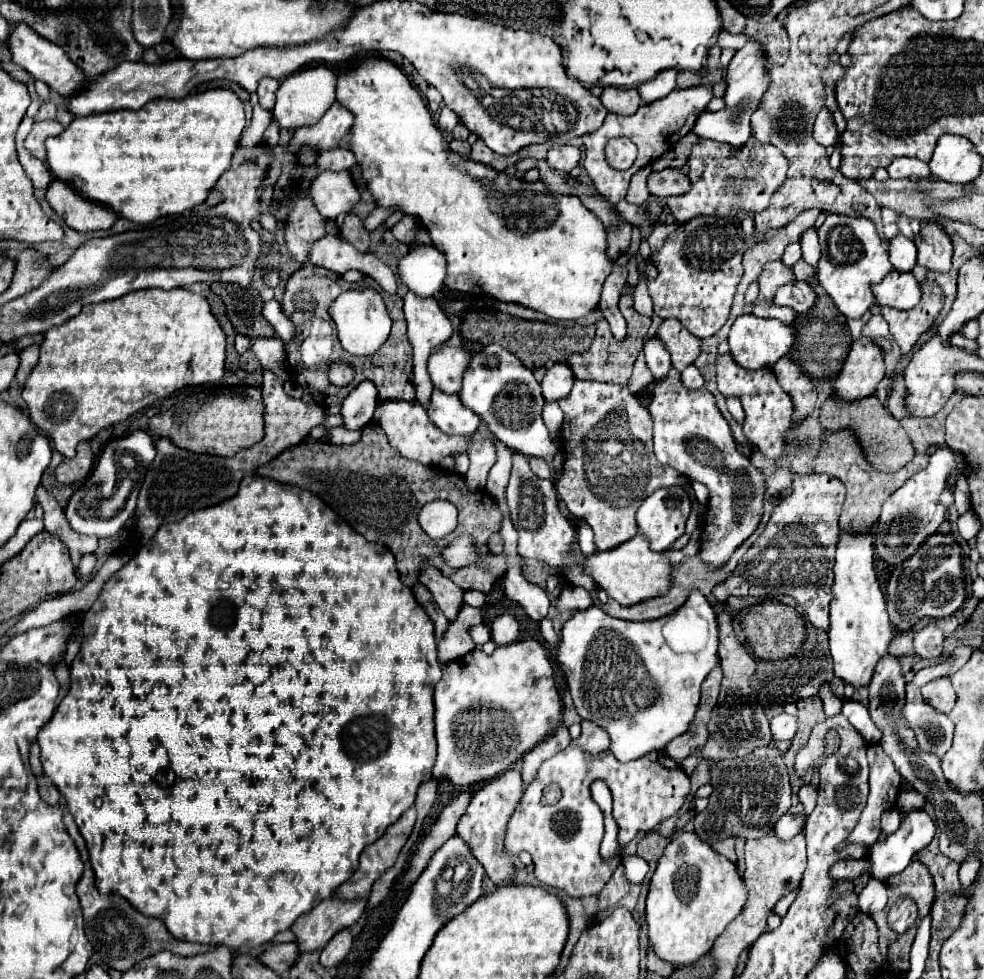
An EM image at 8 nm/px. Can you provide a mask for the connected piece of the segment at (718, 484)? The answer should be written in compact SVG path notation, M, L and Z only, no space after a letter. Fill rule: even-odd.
M672 368L668 378L654 386L648 412L654 420L654 454L658 462L676 468L688 480L706 484L710 490L700 558L708 564L708 570L720 570L732 552L758 528L764 514L766 478L736 450L732 430L718 410L712 392L704 386L688 390L682 386L678 370Z

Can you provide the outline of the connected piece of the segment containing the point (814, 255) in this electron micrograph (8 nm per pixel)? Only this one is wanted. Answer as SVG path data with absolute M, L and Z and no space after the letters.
M814 228L806 230L800 238L800 246L802 246L802 258L812 266L816 268L818 266L818 260L820 260L820 244L818 244L818 234Z

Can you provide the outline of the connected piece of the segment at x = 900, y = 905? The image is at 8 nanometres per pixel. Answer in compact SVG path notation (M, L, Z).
M910 896L898 898L894 906L888 910L888 926L896 934L904 934L910 926L916 924L916 920L918 920L918 910Z

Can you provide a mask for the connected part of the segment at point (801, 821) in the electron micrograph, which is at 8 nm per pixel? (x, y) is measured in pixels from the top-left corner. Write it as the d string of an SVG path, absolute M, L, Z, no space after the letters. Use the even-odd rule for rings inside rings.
M784 814L776 822L776 830L774 832L782 840L790 840L790 838L794 838L796 834L800 834L804 830L804 824L806 824L806 816L804 814Z

